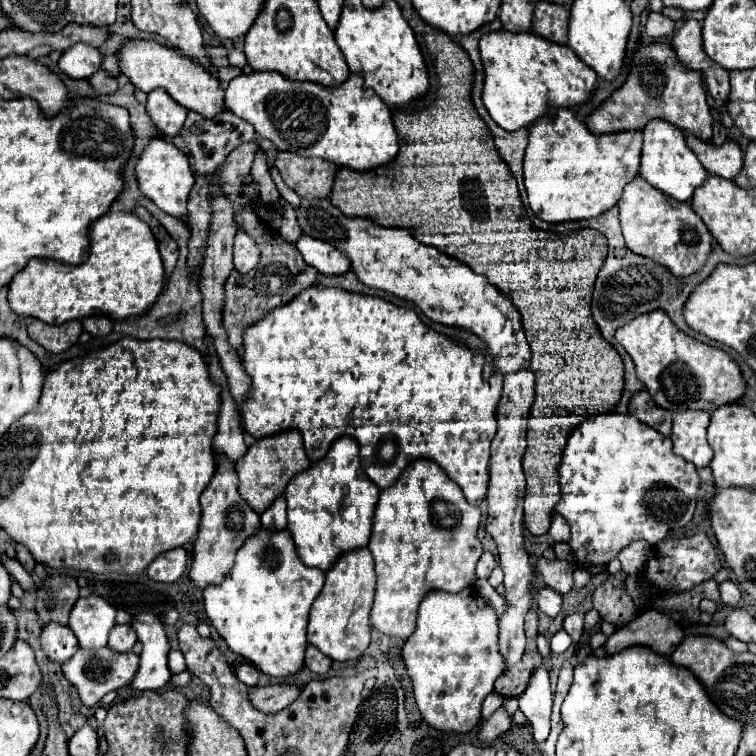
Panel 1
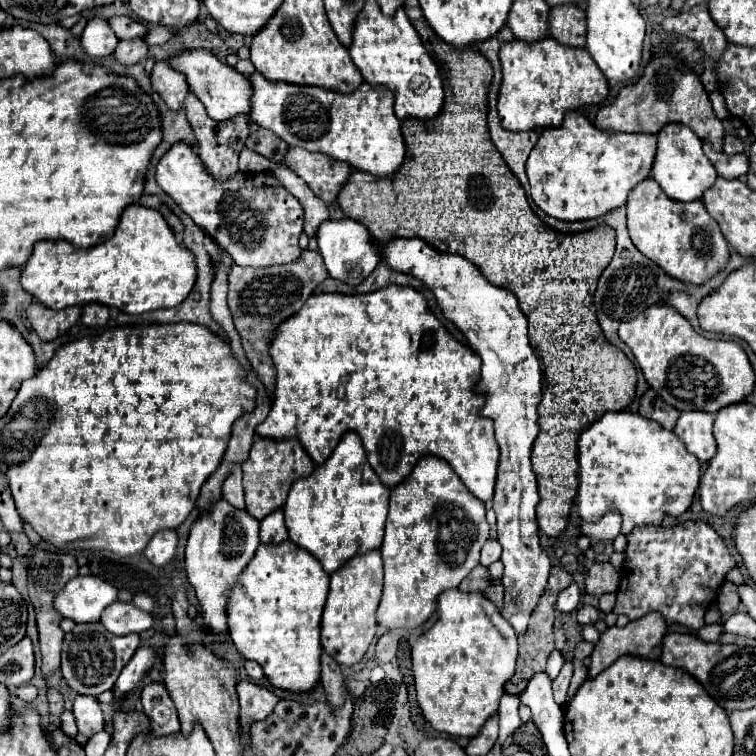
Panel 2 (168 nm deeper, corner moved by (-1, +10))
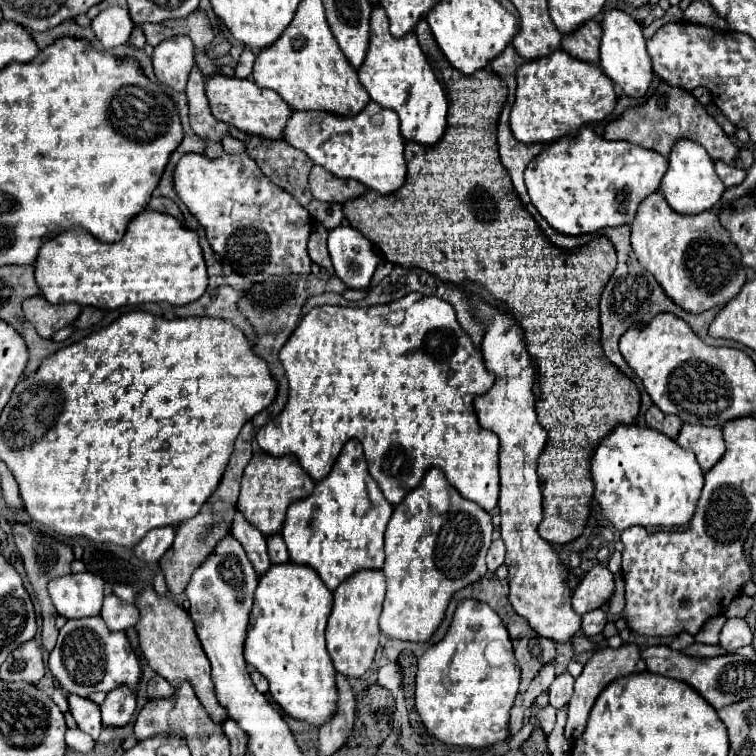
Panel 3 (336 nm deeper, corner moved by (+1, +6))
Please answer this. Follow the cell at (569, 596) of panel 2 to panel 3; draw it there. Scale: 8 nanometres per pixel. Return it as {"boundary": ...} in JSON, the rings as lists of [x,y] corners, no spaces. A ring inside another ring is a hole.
{"boundary":[[[597,564],[597,572],[591,570],[583,582],[573,592],[573,610],[577,614],[587,614],[591,610],[597,610],[605,606],[615,590],[613,574],[607,566]]]}

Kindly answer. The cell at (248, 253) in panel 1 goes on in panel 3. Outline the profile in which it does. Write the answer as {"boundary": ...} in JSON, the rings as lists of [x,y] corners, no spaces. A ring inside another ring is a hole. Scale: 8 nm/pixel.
{"boundary":[[[185,154],[173,180],[179,198],[207,230],[211,248],[235,274],[265,282],[271,276],[311,272],[307,240],[313,232],[313,218],[289,192],[277,188],[247,154],[223,154],[215,160],[203,154]]]}

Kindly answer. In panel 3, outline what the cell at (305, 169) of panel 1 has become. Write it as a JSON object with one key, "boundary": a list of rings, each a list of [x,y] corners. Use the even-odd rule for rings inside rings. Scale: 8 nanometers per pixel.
{"boundary":[[[313,166],[311,174],[309,174],[309,188],[317,200],[339,202],[339,204],[343,204],[345,200],[351,200],[351,198],[359,198],[361,194],[367,192],[367,188],[361,182],[337,178],[321,166]]]}

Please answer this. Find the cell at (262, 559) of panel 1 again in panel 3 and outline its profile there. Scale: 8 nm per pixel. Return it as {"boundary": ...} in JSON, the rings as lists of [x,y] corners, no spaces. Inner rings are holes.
{"boundary":[[[291,562],[279,566],[273,564],[269,572],[259,578],[255,604],[251,612],[251,626],[245,640],[245,658],[269,680],[269,692],[273,700],[291,718],[307,722],[317,728],[329,722],[333,714],[337,714],[337,684],[335,684],[337,672],[325,648],[325,628],[327,628],[327,618],[331,614],[331,606],[333,606],[333,596],[313,568]]]}

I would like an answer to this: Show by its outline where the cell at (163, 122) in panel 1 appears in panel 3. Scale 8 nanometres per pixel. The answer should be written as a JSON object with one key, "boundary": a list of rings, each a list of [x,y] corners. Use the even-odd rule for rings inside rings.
{"boundary":[[[189,36],[167,38],[153,50],[153,68],[157,80],[179,92],[185,90],[193,64],[193,42]]]}

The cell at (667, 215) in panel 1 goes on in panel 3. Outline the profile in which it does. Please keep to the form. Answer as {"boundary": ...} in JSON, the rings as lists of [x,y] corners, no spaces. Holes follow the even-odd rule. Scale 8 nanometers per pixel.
{"boundary":[[[661,192],[651,194],[639,206],[631,224],[631,246],[645,270],[649,270],[665,294],[685,312],[701,314],[713,306],[725,306],[747,282],[741,254],[733,246],[729,232],[711,210],[697,216],[683,216],[669,208]]]}

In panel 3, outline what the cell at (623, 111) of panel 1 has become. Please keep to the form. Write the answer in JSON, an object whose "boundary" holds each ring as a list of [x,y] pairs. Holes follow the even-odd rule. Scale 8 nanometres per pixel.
{"boundary":[[[661,82],[655,90],[655,94],[639,108],[629,108],[621,118],[613,120],[605,128],[607,140],[625,140],[649,150],[655,150],[669,156],[669,150],[675,146],[677,140],[687,138],[693,142],[699,142],[713,160],[721,160],[725,164],[735,164],[739,156],[739,148],[733,144],[733,140],[721,130],[721,126],[715,122],[713,116],[707,114],[703,104],[695,100],[695,96],[683,88],[671,86],[667,82]]]}

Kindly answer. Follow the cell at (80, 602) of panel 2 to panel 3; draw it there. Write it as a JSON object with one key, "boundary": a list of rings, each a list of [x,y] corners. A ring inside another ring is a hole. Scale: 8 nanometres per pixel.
{"boundary":[[[91,572],[65,574],[49,582],[49,594],[65,618],[97,616],[103,602],[103,580]]]}

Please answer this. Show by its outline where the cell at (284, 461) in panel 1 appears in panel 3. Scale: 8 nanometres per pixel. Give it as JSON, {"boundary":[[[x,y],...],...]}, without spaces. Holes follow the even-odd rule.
{"boundary":[[[259,452],[251,458],[251,462],[247,464],[247,468],[243,472],[237,510],[245,516],[245,520],[251,526],[261,530],[263,536],[271,536],[271,534],[277,534],[283,530],[287,508],[293,502],[309,496],[313,492],[313,486],[315,486],[315,482],[309,478],[309,474],[305,474],[305,470],[299,466],[295,456],[275,458],[265,452]]]}

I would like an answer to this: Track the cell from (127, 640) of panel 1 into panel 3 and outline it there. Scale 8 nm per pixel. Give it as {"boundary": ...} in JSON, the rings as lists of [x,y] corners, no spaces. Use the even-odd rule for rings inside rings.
{"boundary":[[[115,594],[105,596],[103,608],[101,608],[101,618],[111,630],[127,630],[137,624],[137,608]]]}

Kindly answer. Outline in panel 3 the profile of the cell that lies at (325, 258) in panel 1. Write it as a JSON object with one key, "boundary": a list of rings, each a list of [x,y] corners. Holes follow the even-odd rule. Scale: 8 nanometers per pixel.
{"boundary":[[[337,226],[327,238],[329,256],[337,276],[353,290],[365,288],[383,258],[359,230],[351,226]]]}

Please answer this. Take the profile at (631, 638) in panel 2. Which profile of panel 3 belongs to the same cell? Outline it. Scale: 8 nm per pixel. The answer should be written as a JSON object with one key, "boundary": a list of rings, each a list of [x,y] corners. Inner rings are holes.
{"boundary":[[[629,644],[629,646],[621,646],[621,648],[603,648],[599,652],[595,652],[591,656],[591,660],[585,664],[583,668],[583,674],[575,680],[575,692],[567,704],[567,726],[565,726],[565,738],[569,742],[575,742],[585,726],[587,726],[587,716],[597,700],[597,696],[605,690],[605,686],[609,686],[613,680],[621,678],[621,676],[629,676],[629,674],[639,674],[639,672],[645,672],[645,662],[641,660],[639,656],[639,648]]]}

